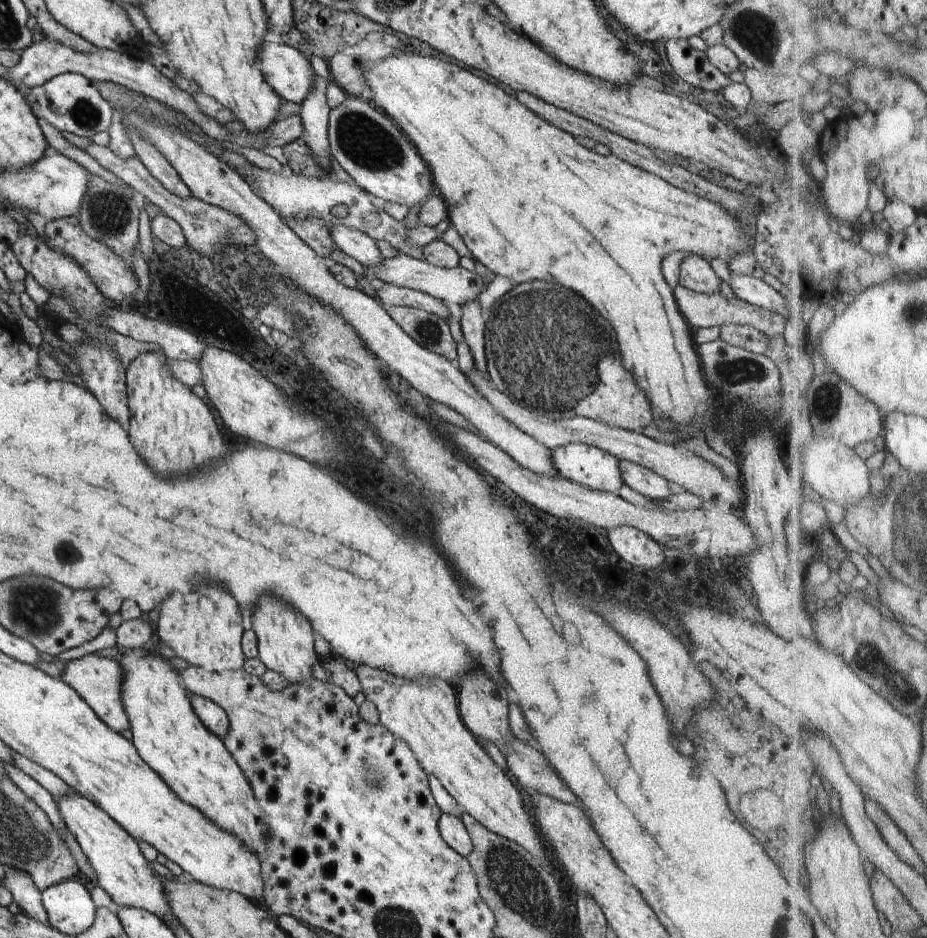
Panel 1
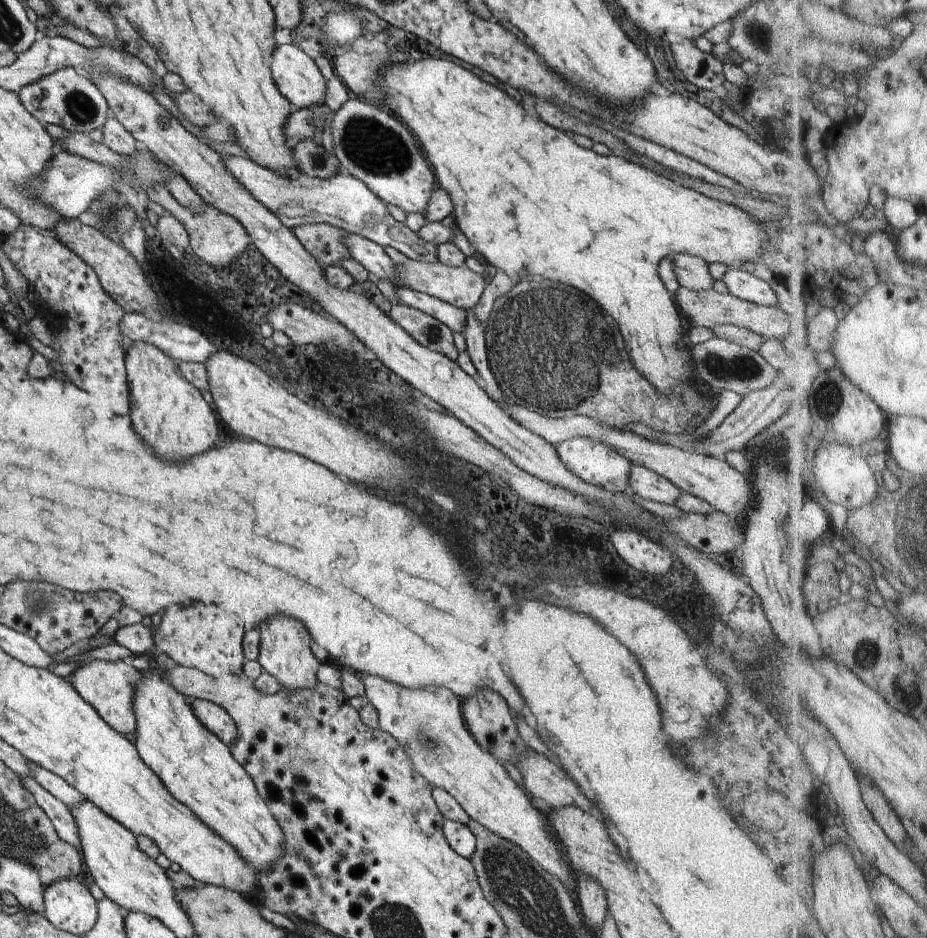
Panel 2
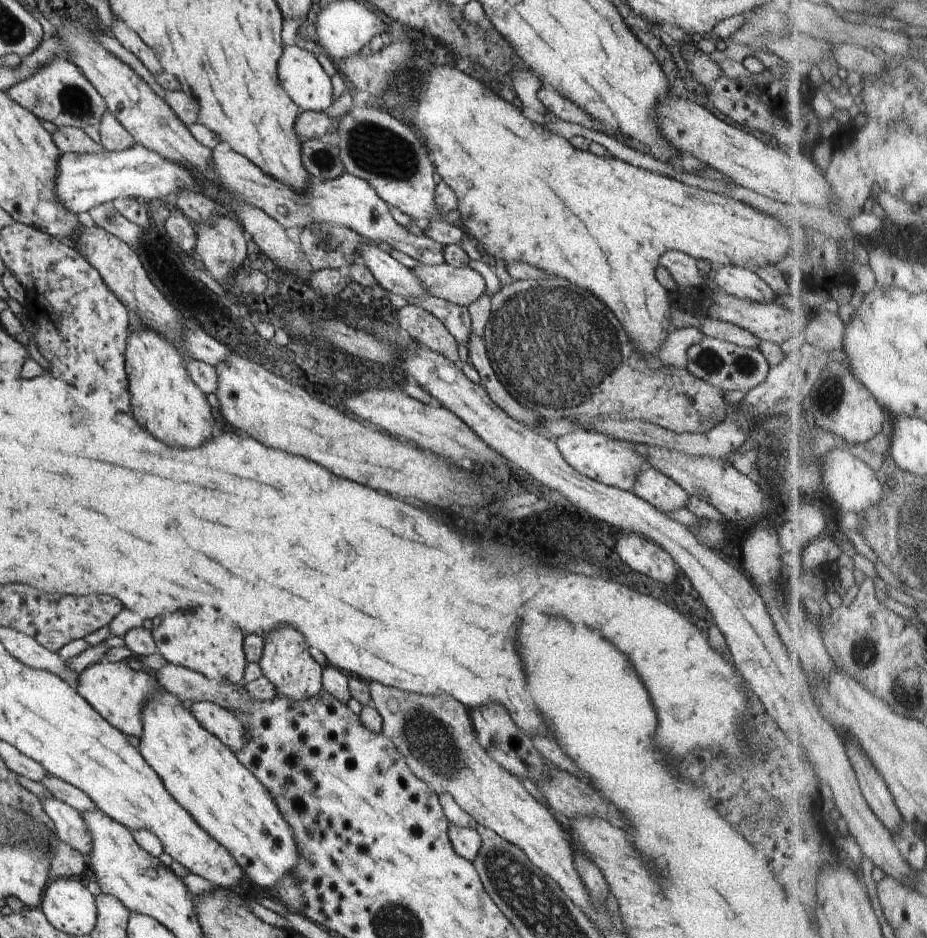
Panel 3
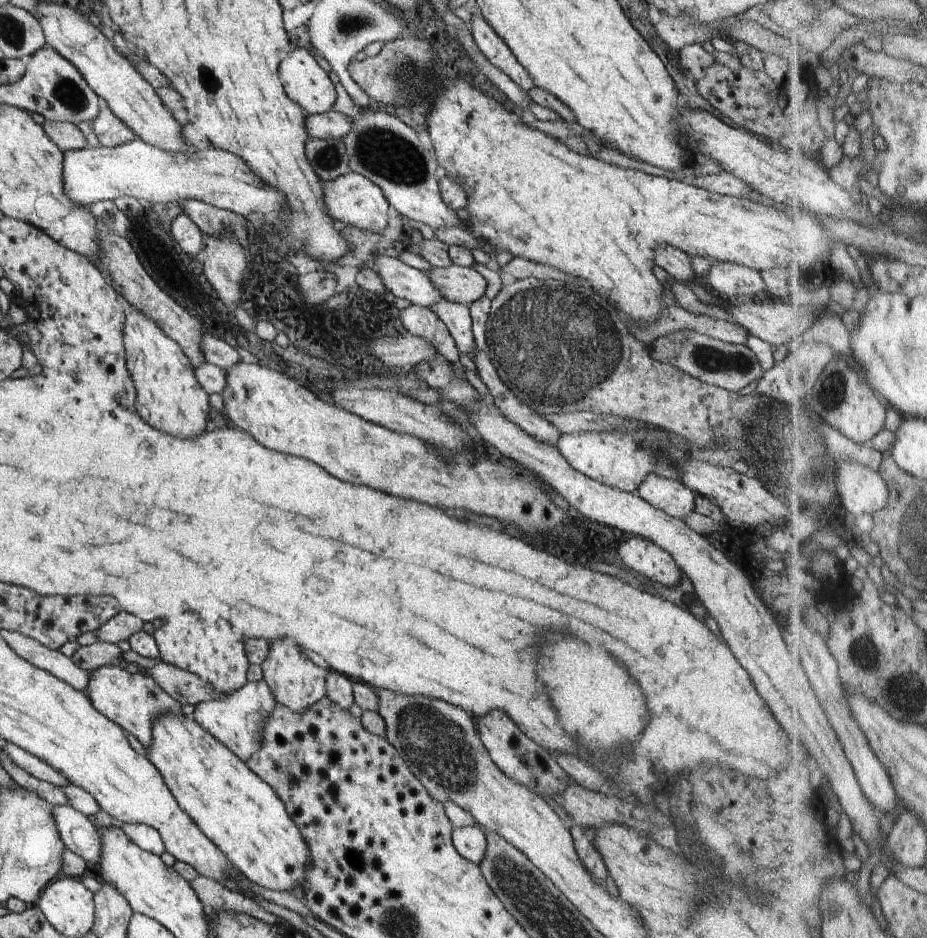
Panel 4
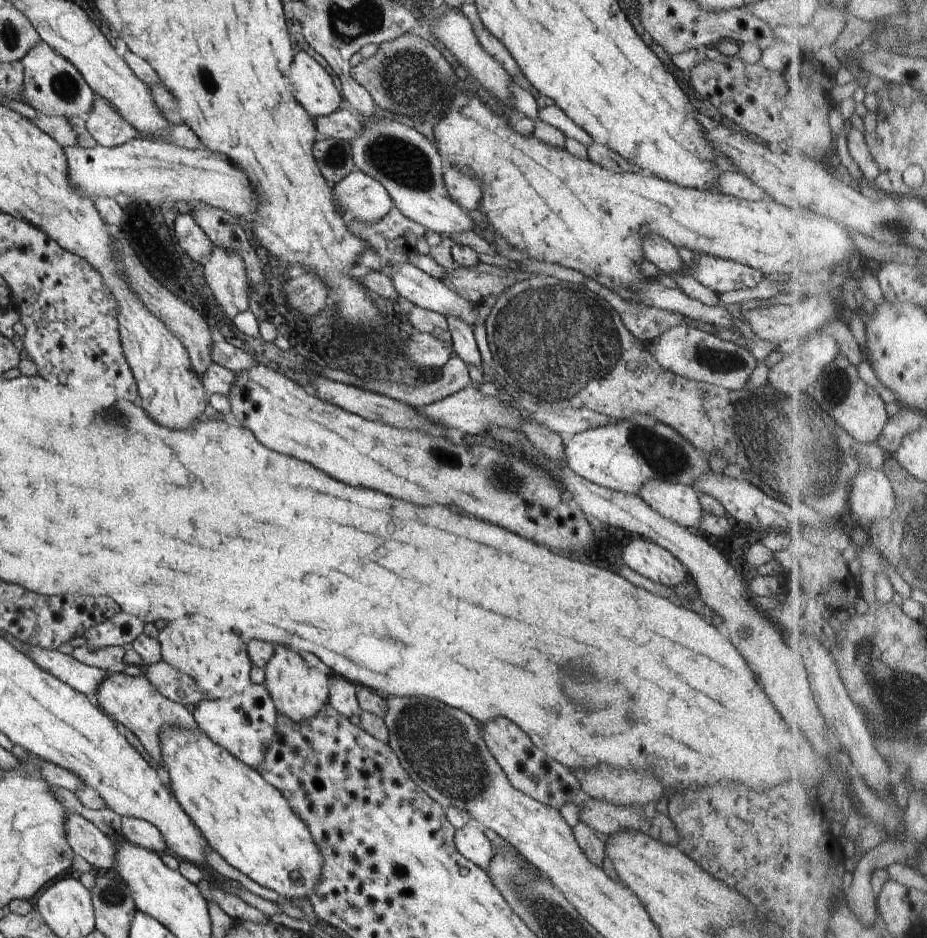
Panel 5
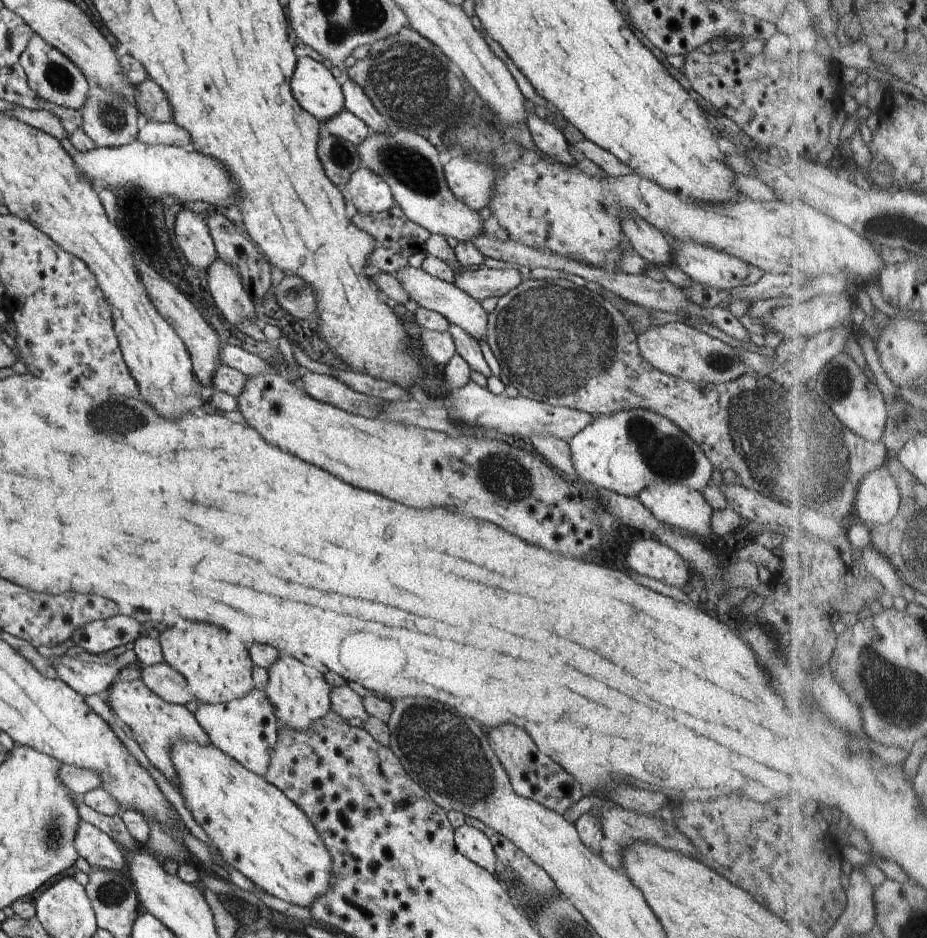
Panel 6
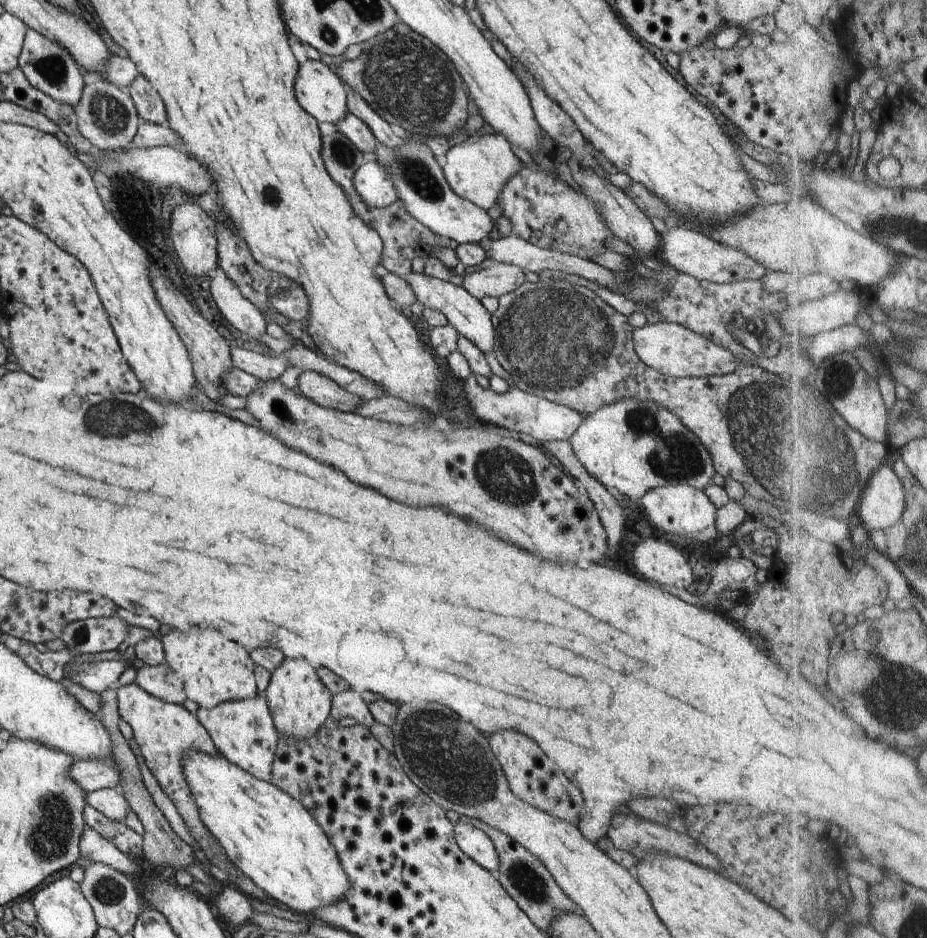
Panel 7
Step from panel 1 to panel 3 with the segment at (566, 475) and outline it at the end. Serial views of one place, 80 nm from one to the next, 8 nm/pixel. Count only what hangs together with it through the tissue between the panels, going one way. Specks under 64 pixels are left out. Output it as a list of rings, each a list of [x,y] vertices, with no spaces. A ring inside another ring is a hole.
[[[576,429],[572,433],[561,436],[555,443],[564,460],[582,476],[623,491],[632,491],[638,471],[649,466],[645,456],[640,457],[633,449],[632,442],[614,439],[596,430]]]

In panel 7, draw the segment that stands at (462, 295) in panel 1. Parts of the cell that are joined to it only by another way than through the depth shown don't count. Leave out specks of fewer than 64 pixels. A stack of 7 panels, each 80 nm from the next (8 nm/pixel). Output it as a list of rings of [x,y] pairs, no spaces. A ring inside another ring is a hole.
[[[497,263],[495,266],[463,273],[461,284],[477,299],[496,297],[516,290],[524,281],[524,271],[516,265]]]

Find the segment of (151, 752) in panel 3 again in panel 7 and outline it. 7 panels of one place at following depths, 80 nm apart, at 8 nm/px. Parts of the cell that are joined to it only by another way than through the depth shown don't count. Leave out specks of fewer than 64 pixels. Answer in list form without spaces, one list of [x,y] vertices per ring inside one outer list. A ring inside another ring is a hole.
[[[188,751],[183,756],[182,764],[201,820],[232,866],[242,870],[270,898],[293,911],[312,914],[317,908],[341,901],[349,889],[347,874],[329,836],[300,801],[288,796],[274,783],[257,779],[220,754]]]

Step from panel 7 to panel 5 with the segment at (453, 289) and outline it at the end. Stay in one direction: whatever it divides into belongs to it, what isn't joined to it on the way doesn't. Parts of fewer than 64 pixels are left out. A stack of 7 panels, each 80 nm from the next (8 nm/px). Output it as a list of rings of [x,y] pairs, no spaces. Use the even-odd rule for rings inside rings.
[[[408,261],[391,263],[389,266],[389,274],[388,272],[384,272],[384,274],[392,281],[399,295],[415,303],[415,306],[430,309],[431,311],[443,314],[445,317],[453,315],[472,326],[478,322],[477,318],[480,317],[480,314],[485,313],[481,306],[478,307],[464,300],[464,298],[458,296],[458,294],[446,287],[440,279],[426,274],[426,272],[415,267]]]

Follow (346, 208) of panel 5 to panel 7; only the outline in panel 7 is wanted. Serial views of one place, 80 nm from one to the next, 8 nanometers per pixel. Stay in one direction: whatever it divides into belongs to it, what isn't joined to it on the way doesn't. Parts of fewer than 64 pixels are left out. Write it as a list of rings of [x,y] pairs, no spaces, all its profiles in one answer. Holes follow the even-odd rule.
[[[367,157],[353,176],[353,185],[363,203],[369,207],[383,209],[398,200],[391,177],[375,158]]]

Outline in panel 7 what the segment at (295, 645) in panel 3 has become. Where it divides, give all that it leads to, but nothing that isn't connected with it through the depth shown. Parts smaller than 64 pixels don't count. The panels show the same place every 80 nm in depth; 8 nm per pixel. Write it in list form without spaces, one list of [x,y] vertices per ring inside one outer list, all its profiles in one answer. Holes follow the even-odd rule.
[[[285,659],[271,672],[265,697],[280,737],[286,735],[297,739],[307,739],[326,722],[331,714],[332,696],[320,681],[316,668],[308,661]]]

